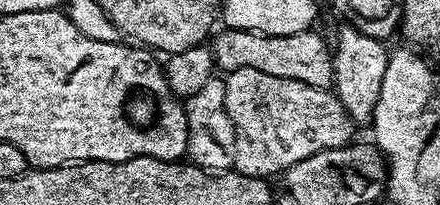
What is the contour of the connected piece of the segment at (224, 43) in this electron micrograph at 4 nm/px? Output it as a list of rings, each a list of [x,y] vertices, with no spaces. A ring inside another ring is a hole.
[[[221,29],[211,39],[213,62],[221,73],[259,69],[259,73],[271,73],[271,77],[303,81],[303,85],[329,89],[333,85],[333,51],[330,44],[329,47],[325,44],[324,37],[315,32],[310,29],[294,35],[260,35],[258,31]]]

